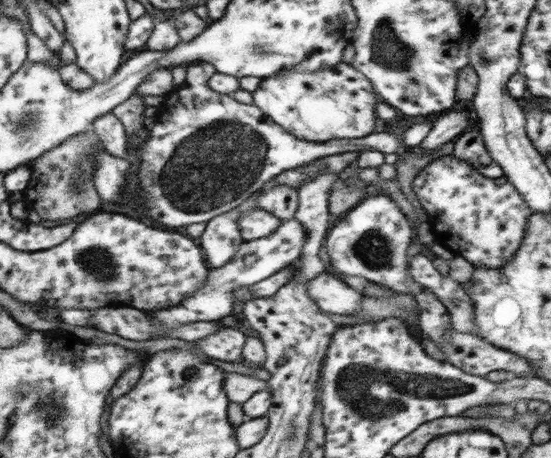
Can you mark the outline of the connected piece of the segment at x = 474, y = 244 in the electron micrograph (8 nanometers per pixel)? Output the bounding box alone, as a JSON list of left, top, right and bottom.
[412,149,534,269]

